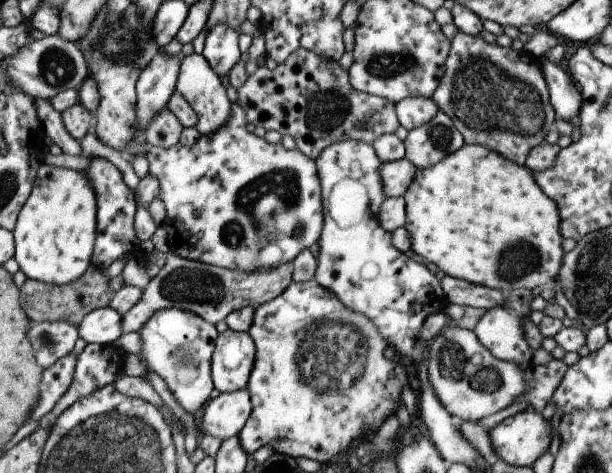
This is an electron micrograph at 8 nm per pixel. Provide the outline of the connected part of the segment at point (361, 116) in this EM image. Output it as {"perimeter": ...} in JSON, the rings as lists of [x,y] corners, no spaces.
{"perimeter":[[[302,47],[292,51],[288,58],[274,69],[258,66],[256,71],[248,75],[236,89],[236,97],[234,103],[238,105],[240,111],[244,111],[246,123],[262,127],[266,131],[274,130],[280,136],[288,135],[294,140],[295,148],[312,161],[330,143],[349,138],[370,144],[380,135],[394,133],[399,126],[394,113],[394,104],[386,99],[353,90],[346,72],[336,61],[318,57],[316,53],[306,51]]]}

